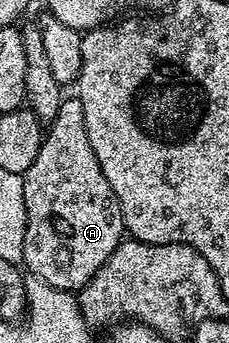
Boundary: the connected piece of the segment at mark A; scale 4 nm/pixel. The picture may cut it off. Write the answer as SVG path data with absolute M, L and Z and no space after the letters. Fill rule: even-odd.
M63 98L60 110L56 112L56 117L45 128L40 153L36 153L36 161L32 161L32 165L22 176L22 184L24 185L24 209L26 210L24 253L22 254L25 270L31 275L42 278L48 285L55 286L56 289L73 293L81 291L82 286L98 272L100 265L104 265L104 261L108 261L108 257L112 257L114 250L123 243L126 223L122 220L122 210L118 204L116 193L112 193L112 185L108 185L108 177L104 177L104 169L100 169L100 161L96 161L96 153L92 153L92 144L88 141L88 129L84 126L84 105L80 105L78 98Z

